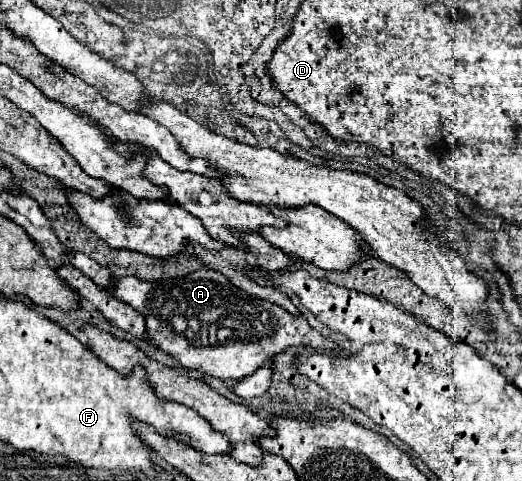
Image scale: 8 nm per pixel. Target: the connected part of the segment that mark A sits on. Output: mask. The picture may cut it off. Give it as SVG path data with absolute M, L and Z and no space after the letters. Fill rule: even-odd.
M200 268L180 280L142 282L134 276L128 276L114 282L112 294L144 314L152 344L182 362L186 370L202 376L242 380L290 346L340 350L334 340L324 338L310 328L304 316L294 318L284 308L242 292L220 272L208 268Z

